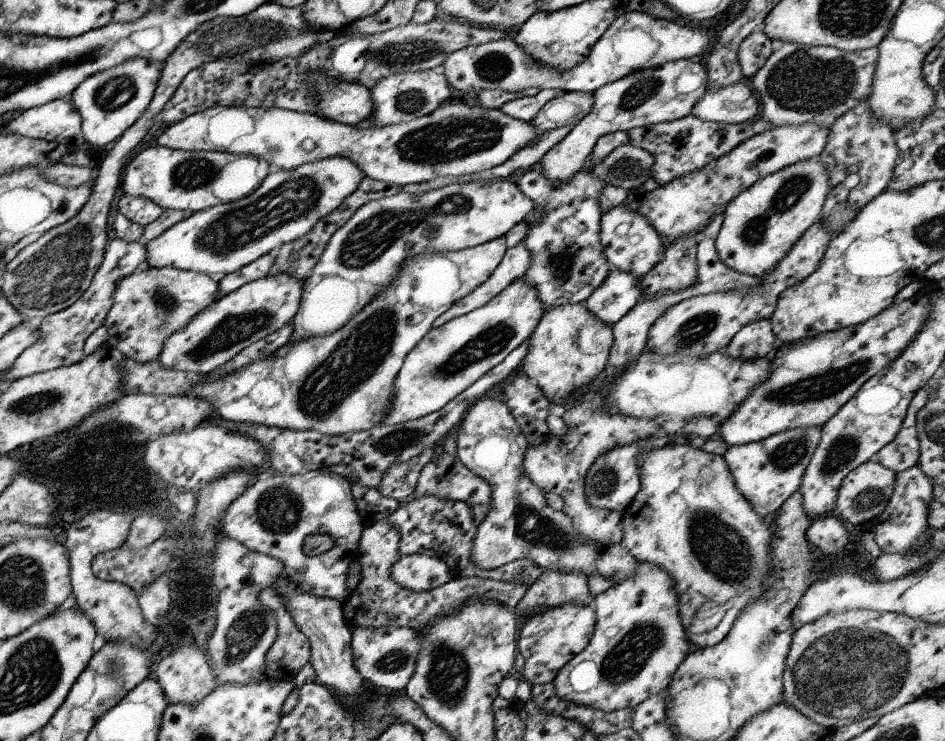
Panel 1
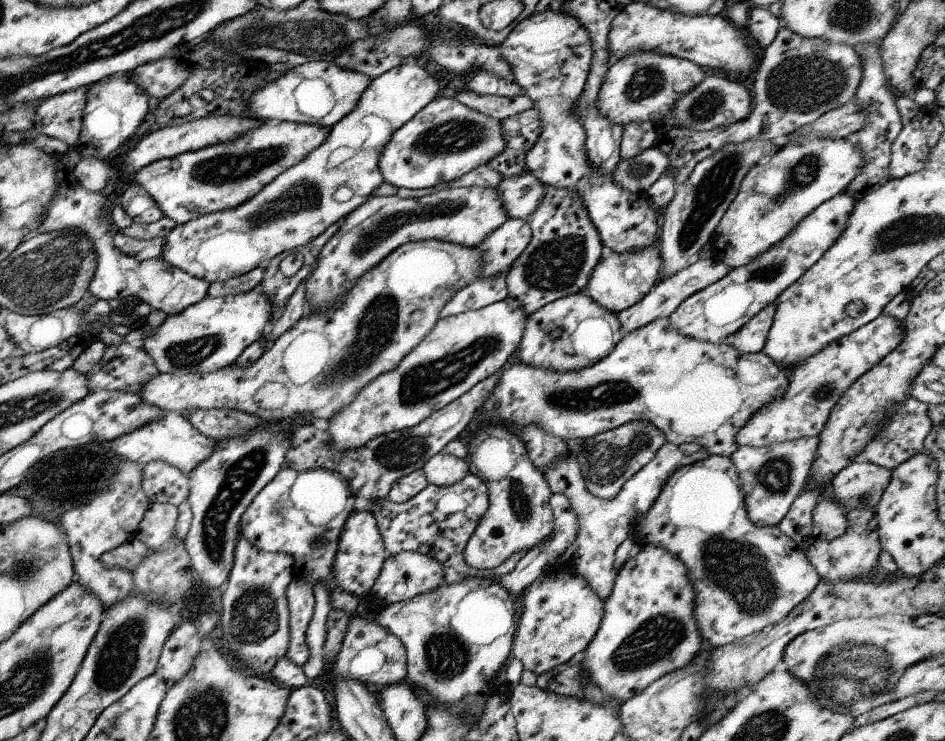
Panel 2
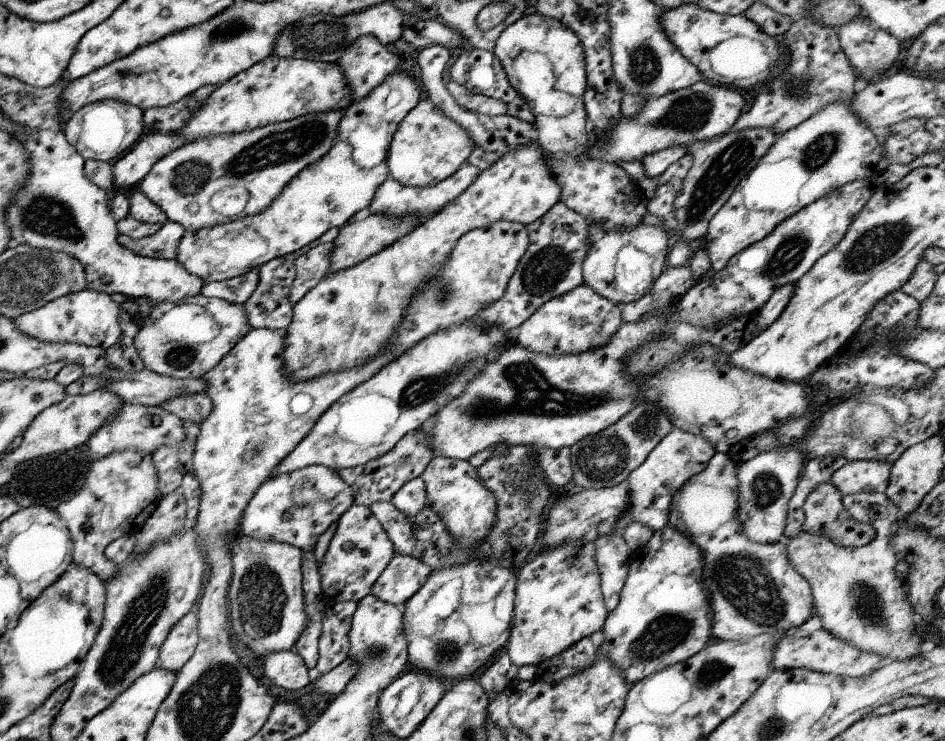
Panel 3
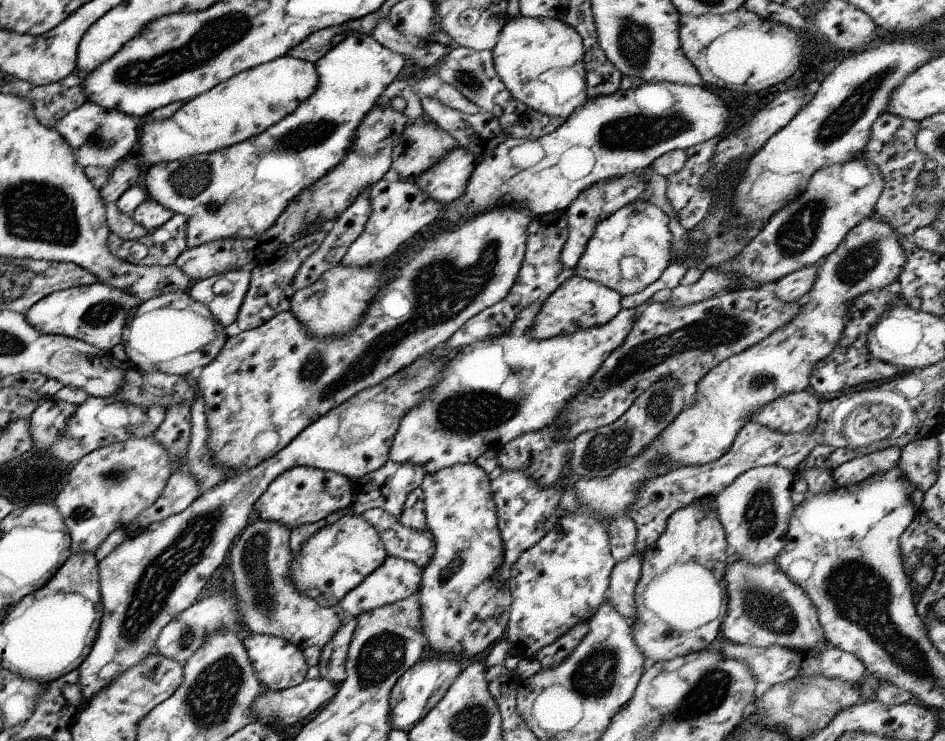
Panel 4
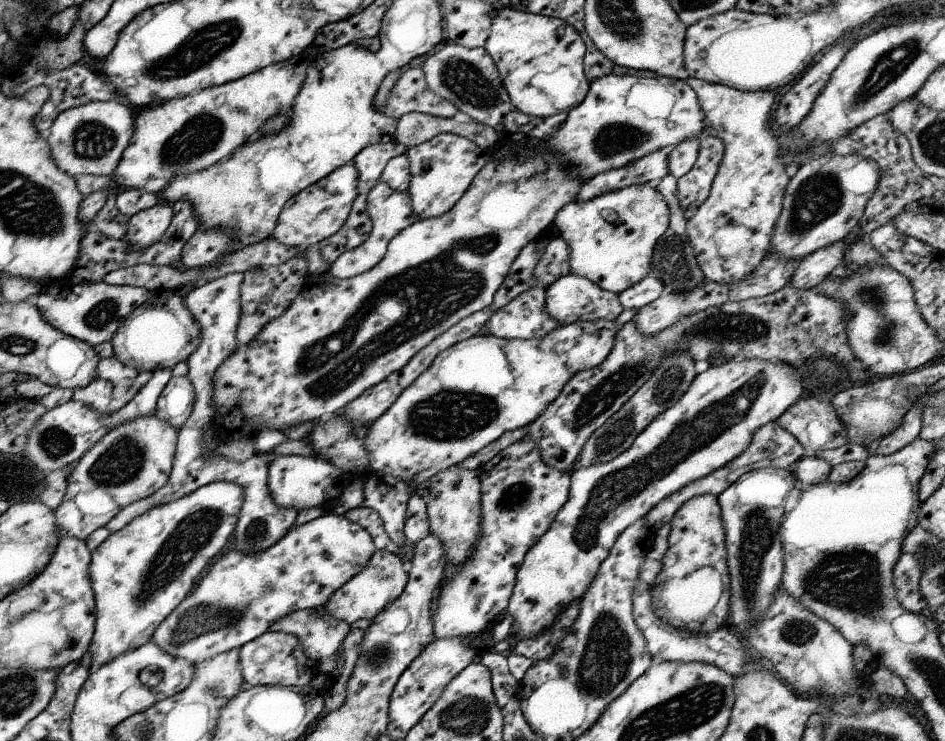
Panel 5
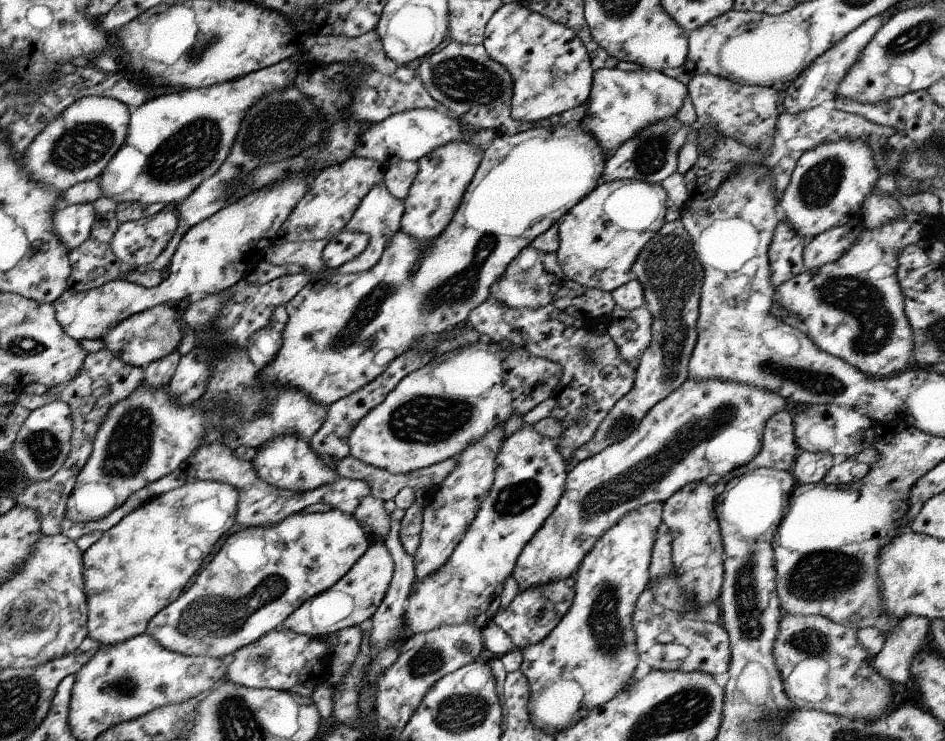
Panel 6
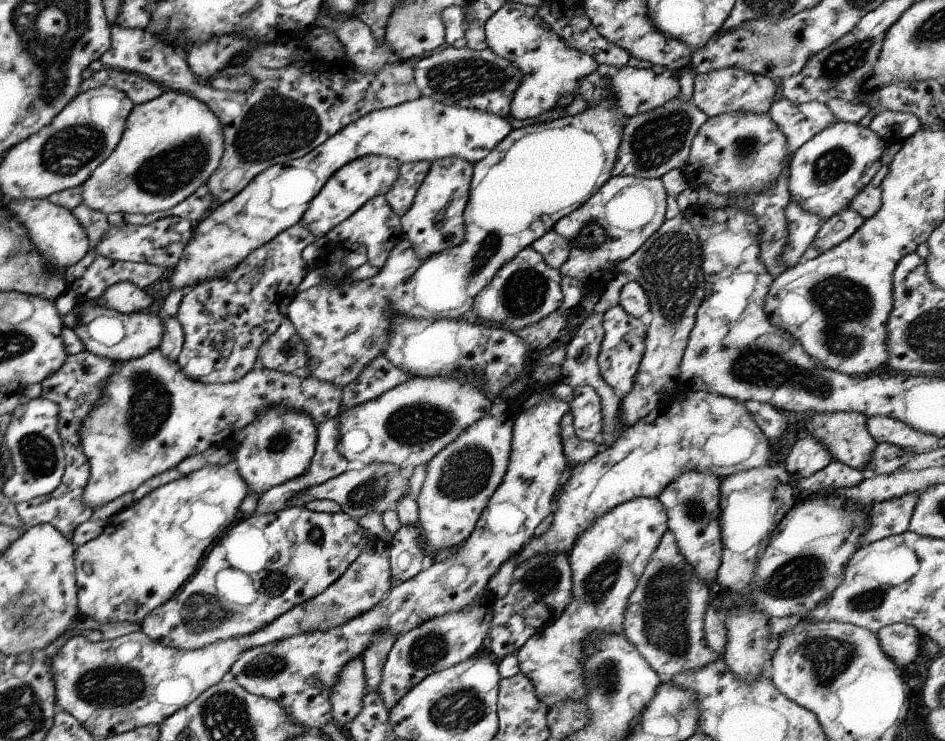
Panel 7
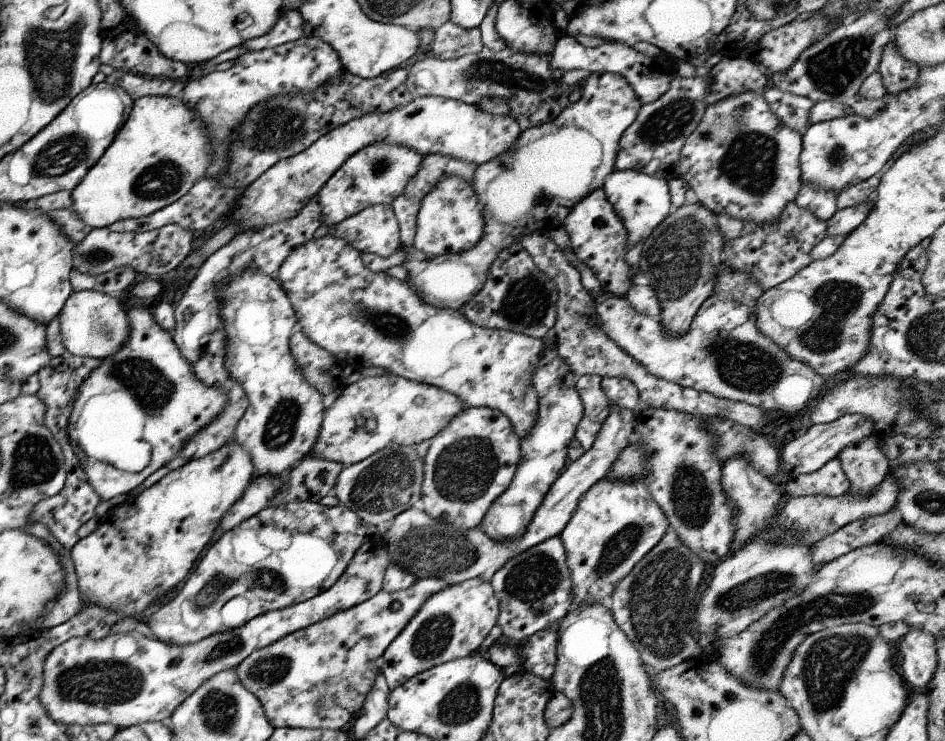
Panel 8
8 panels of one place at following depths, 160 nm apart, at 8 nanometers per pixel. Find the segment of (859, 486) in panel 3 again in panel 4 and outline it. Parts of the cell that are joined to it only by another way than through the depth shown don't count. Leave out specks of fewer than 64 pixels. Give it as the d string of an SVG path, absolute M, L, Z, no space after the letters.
M897 447L875 450L863 456L855 456L840 464L832 470L831 476L837 487L845 488L849 485L858 485L867 477L886 473L895 467L899 457L900 448Z

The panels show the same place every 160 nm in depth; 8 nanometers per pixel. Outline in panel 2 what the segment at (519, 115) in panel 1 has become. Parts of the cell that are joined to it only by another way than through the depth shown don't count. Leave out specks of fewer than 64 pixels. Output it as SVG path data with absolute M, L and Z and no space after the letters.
M473 91L458 93L455 97L467 108L479 111L495 120L504 121L506 118L531 109L531 99L523 94L514 97L498 97L495 95L478 95Z

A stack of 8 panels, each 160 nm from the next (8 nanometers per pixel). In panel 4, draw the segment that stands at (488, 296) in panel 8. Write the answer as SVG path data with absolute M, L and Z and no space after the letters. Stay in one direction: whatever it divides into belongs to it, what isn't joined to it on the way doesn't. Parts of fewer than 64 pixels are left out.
M636 172L625 174L623 177L611 178L605 182L593 183L590 187L583 189L566 207L568 220L568 237L562 246L560 262L564 267L575 268L578 258L584 251L589 237L593 234L594 228L602 220L611 216L618 208L625 206L639 198L645 186L644 179Z

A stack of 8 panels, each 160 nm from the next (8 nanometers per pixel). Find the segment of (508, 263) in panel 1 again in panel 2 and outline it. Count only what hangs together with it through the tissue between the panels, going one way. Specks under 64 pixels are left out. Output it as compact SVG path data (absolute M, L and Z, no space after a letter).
M507 271L496 275L475 279L459 289L438 312L438 318L456 315L468 310L480 309L507 297L505 277Z

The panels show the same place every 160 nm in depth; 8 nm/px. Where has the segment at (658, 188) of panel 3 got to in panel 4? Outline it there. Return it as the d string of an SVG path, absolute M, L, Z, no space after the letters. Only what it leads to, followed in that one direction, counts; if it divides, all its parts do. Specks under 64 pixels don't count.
M719 136L703 141L702 143L686 148L685 154L687 158L683 166L673 174L667 175L666 199L671 205L672 213L677 222L686 230L693 229L707 214L707 208L711 203L711 195L713 189L705 191L698 186L699 177L709 168L710 158L712 157L715 143L719 140Z

